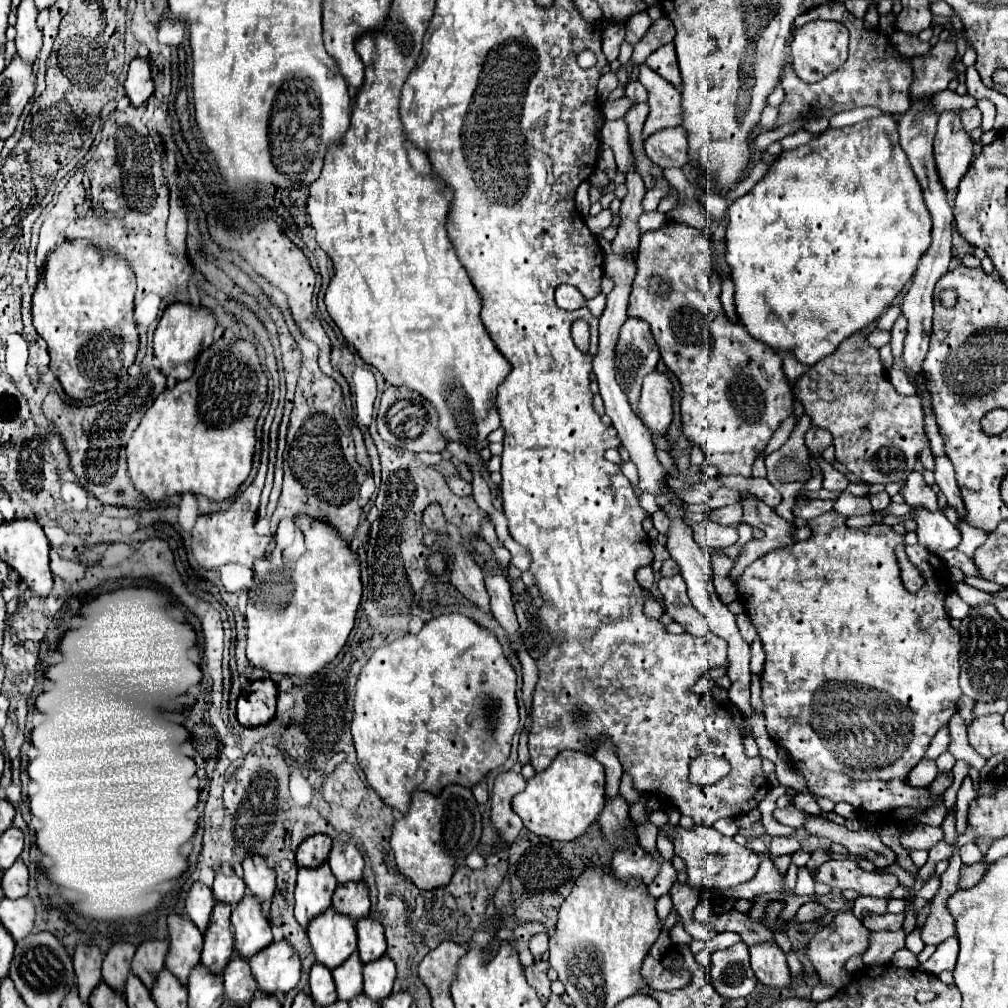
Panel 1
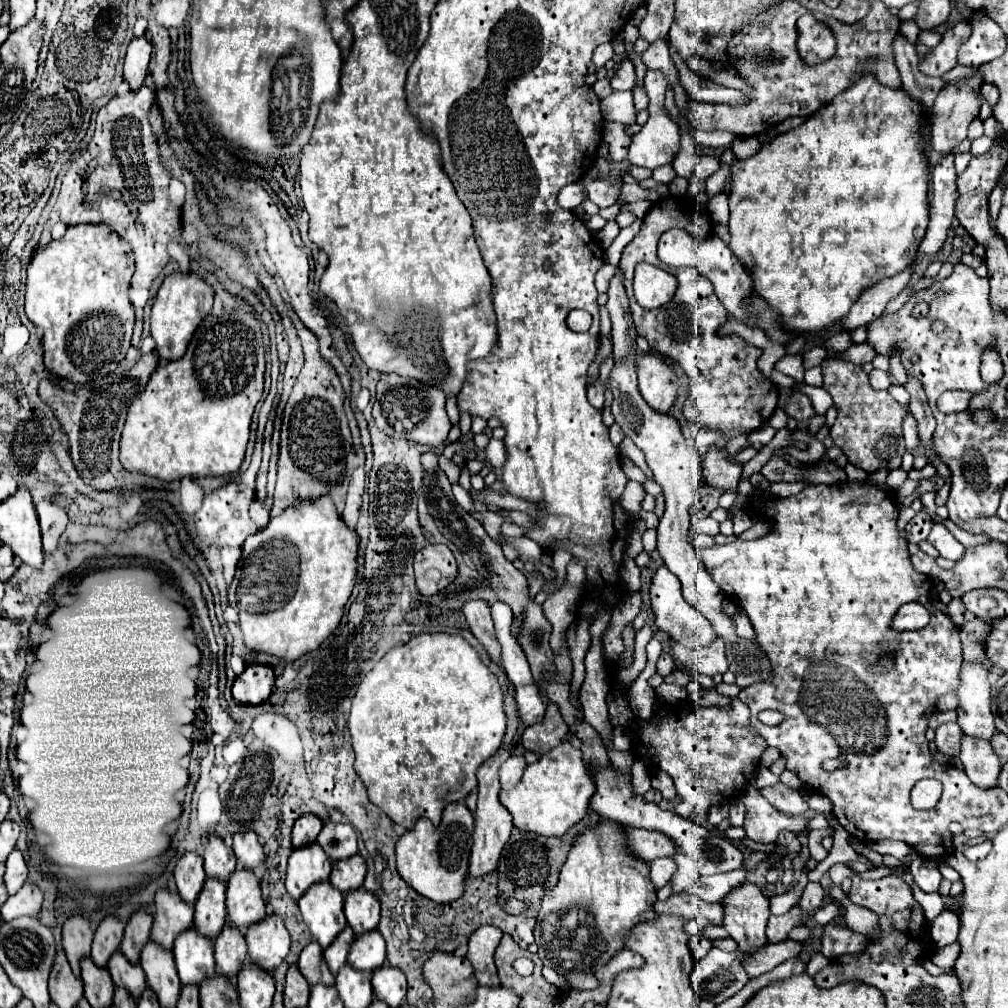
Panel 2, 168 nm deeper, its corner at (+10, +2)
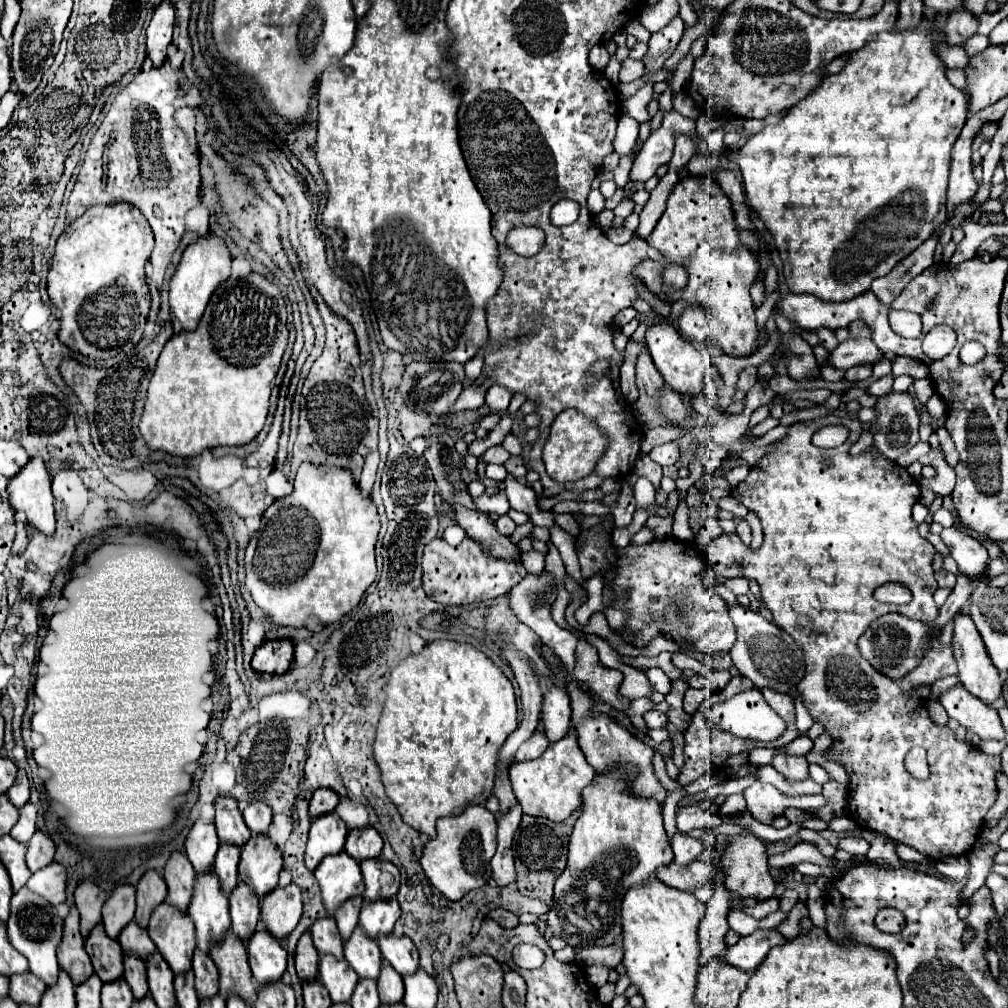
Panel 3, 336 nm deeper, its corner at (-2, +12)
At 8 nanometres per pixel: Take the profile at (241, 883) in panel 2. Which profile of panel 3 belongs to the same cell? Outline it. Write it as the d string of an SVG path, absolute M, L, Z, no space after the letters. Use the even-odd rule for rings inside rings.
M256 834L252 836L244 846L242 846L242 856L240 856L240 866L238 866L238 878L246 884L250 884L260 898L264 898L270 890L278 886L278 872L282 870L282 852L278 846L270 840L268 834Z

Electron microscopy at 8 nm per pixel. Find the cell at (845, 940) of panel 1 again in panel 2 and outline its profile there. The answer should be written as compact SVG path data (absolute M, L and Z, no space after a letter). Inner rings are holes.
M784 940L780 944L770 944L758 958L750 958L750 962L744 962L746 972L750 978L756 978L764 972L770 972L778 964L790 960L790 958L800 958L804 952L808 952L804 942L794 942L794 940Z

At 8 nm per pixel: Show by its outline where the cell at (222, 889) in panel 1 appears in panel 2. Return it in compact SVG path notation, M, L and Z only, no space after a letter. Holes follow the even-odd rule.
M210 836L206 846L204 846L204 872L208 878L216 878L220 882L228 882L232 872L236 870L236 858L234 854L226 848L226 844Z

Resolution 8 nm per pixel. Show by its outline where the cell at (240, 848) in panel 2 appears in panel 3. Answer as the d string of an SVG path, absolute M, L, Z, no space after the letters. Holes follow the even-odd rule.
M252 802L244 808L244 822L252 834L264 834L272 822L272 810L264 802Z

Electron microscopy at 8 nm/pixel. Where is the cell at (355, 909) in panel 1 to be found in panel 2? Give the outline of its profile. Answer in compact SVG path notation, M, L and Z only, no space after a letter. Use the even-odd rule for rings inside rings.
M356 854L354 858L348 858L346 862L338 862L332 866L330 884L346 896L348 892L358 890L364 884L364 876L366 876L366 862L360 854Z

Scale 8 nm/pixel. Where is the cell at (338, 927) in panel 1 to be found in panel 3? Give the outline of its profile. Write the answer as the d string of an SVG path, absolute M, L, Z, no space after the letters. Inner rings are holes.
M346 852L326 856L314 870L314 876L320 884L322 900L330 916L346 898L360 896L364 892L360 864L346 856Z

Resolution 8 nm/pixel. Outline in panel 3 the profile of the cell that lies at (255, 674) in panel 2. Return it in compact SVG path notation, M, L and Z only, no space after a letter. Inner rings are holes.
M288 638L264 640L252 658L252 668L260 674L284 674L294 660L294 642Z

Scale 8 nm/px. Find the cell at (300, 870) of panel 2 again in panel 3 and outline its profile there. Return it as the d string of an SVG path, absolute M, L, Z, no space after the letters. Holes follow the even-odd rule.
M336 812L318 816L310 826L310 838L306 846L306 868L314 870L324 856L344 850L348 828Z

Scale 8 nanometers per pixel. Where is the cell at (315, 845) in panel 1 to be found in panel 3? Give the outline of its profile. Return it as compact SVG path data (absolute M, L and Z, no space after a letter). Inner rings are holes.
M318 788L310 800L310 816L322 816L332 812L340 802L340 796L330 788Z

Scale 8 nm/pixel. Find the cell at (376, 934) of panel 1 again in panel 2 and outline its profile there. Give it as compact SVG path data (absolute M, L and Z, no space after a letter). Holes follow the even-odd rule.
M362 888L358 894L350 894L350 898L344 900L344 914L356 936L366 934L368 930L376 930L380 920L378 898Z

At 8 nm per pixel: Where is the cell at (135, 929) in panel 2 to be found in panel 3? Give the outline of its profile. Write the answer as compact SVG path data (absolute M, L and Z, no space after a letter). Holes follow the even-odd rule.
M148 870L136 884L136 890L138 892L136 892L136 918L134 920L146 928L154 906L166 900L168 888L166 888L164 878L156 870Z

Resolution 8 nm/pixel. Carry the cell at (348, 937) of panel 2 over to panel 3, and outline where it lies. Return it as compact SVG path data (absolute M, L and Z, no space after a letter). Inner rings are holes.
M354 896L350 900L346 900L344 904L338 906L338 912L334 912L334 920L338 924L340 936L344 940L348 940L348 936L352 934L352 930L358 924L358 914L360 914L360 904L362 904L362 896Z

